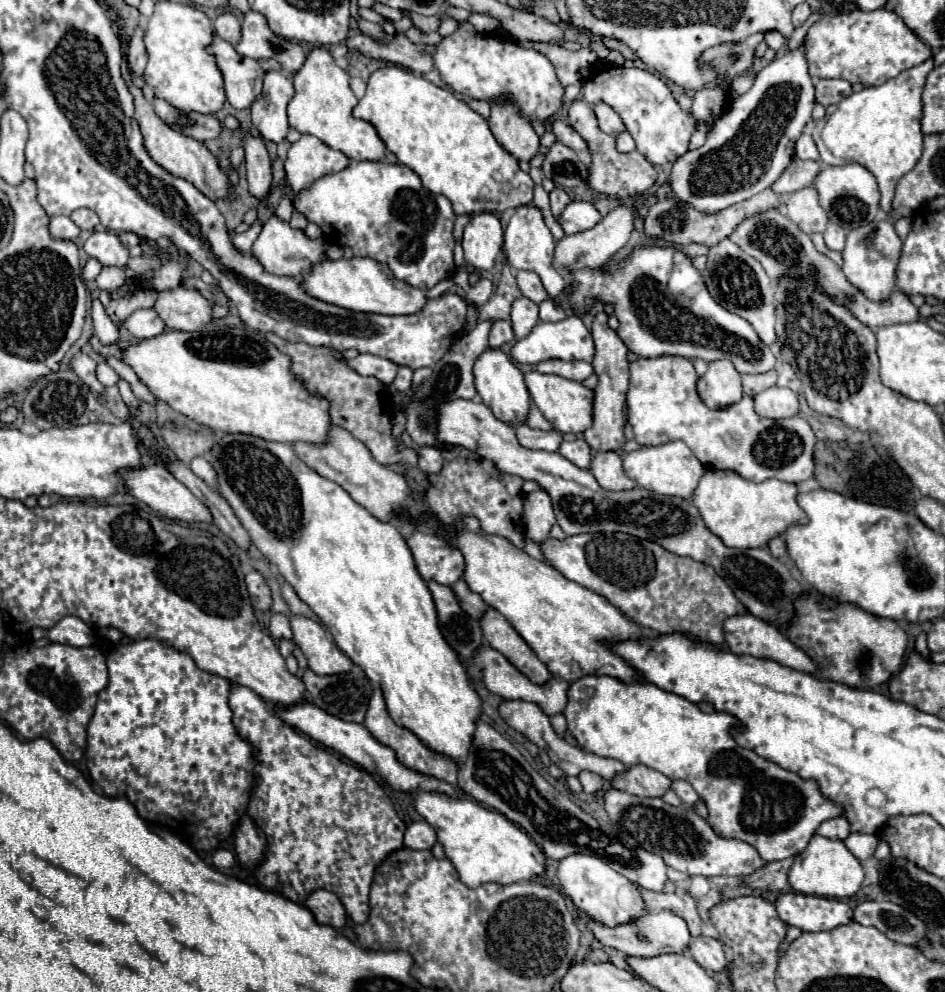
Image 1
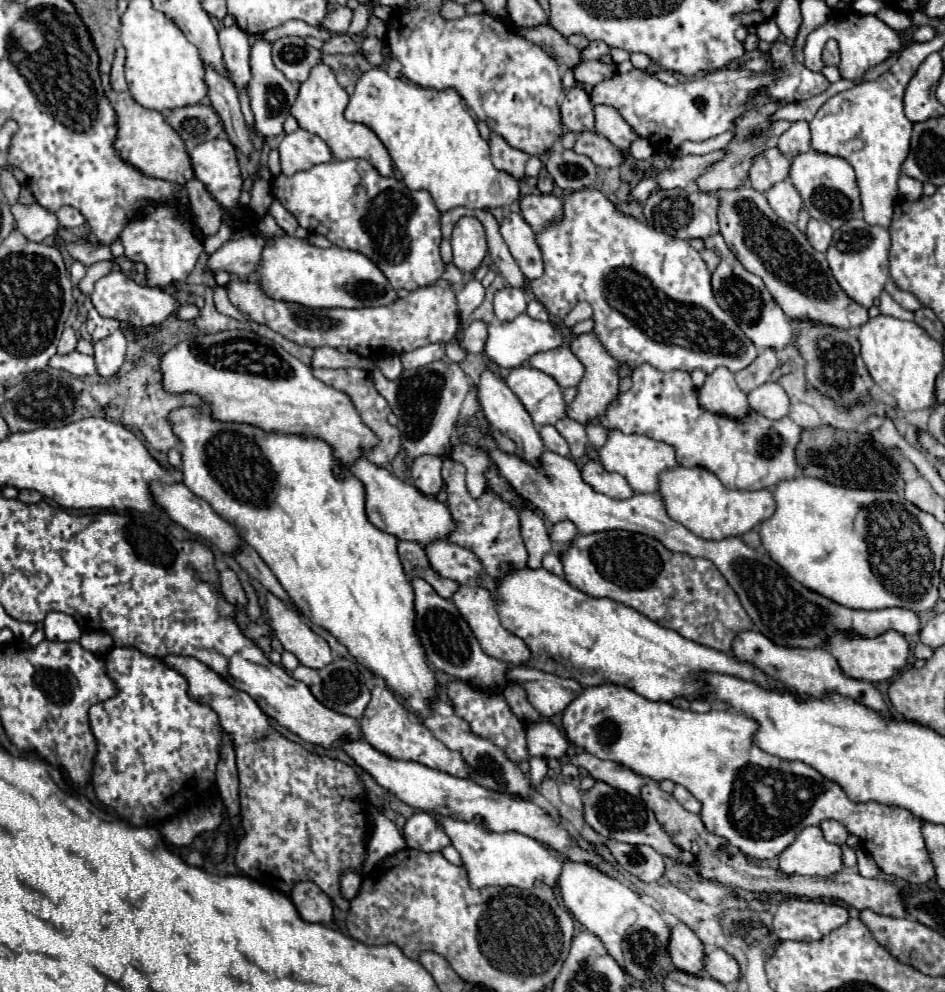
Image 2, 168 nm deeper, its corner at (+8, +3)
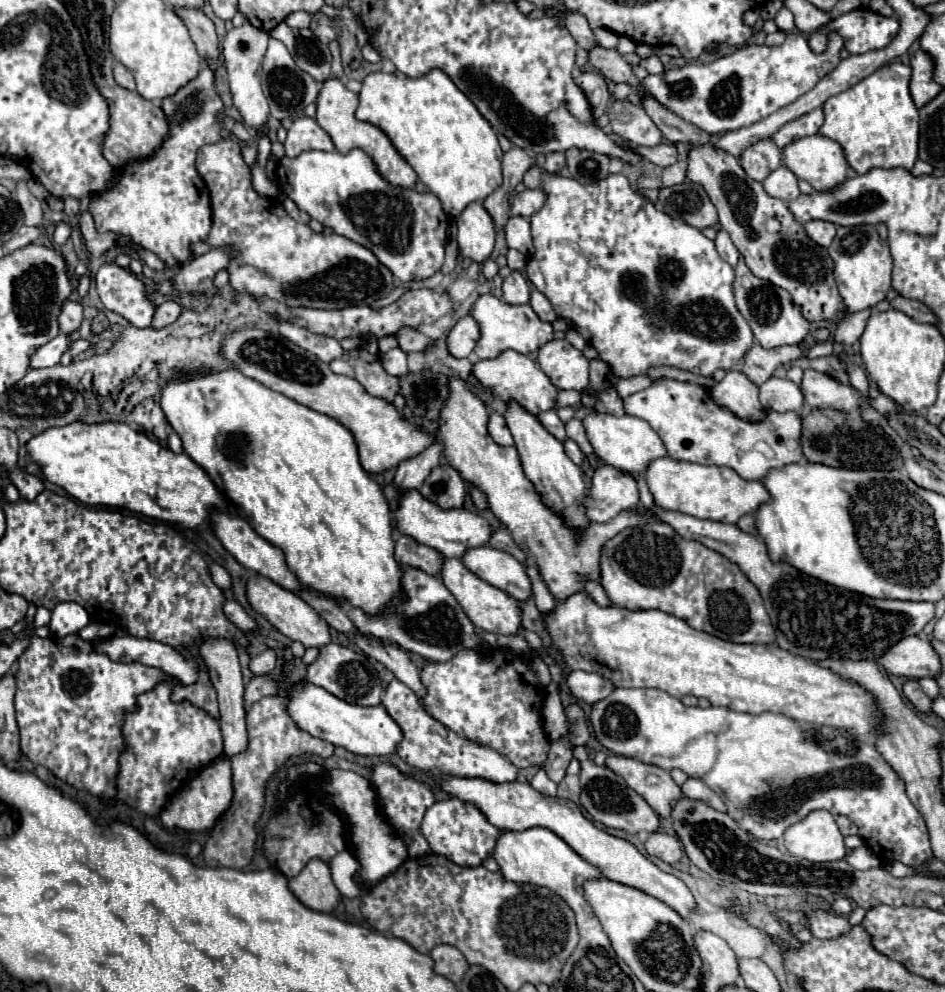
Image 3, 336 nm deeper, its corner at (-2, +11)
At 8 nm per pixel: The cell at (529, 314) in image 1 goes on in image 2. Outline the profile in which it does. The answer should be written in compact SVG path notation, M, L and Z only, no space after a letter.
M504 287L494 295L494 311L502 323L508 323L508 319L516 319L516 315L526 313L526 305L528 297L522 289Z

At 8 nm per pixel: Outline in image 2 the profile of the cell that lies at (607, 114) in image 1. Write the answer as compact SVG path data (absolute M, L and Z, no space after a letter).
M594 105L594 115L596 115L596 133L604 135L616 147L626 149L636 139L636 133L630 129L630 125L622 119L622 115L614 107Z

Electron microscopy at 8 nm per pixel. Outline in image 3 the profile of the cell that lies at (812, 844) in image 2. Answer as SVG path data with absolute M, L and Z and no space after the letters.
M810 811L802 821L790 825L784 833L786 849L814 863L838 861L846 855L844 837L838 831L836 819L830 811Z

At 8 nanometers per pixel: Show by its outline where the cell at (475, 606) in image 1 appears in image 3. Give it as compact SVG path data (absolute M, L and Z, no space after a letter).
M400 535L396 539L394 559L398 561L398 565L410 565L410 567L422 569L434 577L440 577L442 555L436 549L426 547L408 535Z

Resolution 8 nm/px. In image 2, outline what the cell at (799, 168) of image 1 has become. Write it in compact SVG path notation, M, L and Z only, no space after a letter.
M776 147L768 149L766 153L758 155L752 169L750 169L750 185L756 191L766 193L772 183L780 183L788 177L792 159L788 159L784 153L780 153Z

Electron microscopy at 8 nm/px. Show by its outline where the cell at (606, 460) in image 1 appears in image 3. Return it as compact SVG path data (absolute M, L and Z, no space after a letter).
M602 465L590 481L584 505L592 523L612 521L620 511L638 505L636 481L610 465Z

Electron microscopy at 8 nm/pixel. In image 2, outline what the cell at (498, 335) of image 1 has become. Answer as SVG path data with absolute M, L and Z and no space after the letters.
M472 321L472 325L464 331L462 347L470 353L480 353L484 349L484 339L488 339L488 325L484 321Z

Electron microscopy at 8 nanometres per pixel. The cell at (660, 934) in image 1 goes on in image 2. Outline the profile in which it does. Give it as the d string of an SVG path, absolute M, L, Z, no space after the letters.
M680 921L674 927L670 927L668 955L674 963L674 967L678 967L686 973L700 975L704 969L704 963L702 963L704 945L702 945L702 941Z

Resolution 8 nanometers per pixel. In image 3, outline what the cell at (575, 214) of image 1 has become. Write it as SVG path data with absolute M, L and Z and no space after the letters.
M526 189L524 193L516 193L510 203L510 213L520 217L532 217L538 209L542 209L546 201L546 193L540 189Z

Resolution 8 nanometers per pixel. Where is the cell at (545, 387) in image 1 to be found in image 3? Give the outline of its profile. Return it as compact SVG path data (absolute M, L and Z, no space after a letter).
M502 351L502 355L494 359L482 359L472 365L472 375L492 391L494 397L498 397L502 403L516 401L522 409L526 409L532 415L538 415L542 411L550 411L556 407L556 395L558 389L552 385L552 381L546 377L546 373L526 355L516 351Z

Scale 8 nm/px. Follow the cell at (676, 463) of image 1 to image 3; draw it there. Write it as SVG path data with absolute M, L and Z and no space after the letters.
M588 413L582 419L582 425L586 429L586 437L592 443L596 455L604 463L608 463L616 469L644 473L650 461L654 461L658 457L666 457L666 449L664 449L660 437L656 435L656 431L638 417L630 417L630 415L614 417L614 415L606 415L606 413Z

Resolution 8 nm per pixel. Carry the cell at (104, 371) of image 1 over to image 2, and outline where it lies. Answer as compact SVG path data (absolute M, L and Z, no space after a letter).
M78 351L70 353L70 355L54 355L50 359L50 367L54 369L64 369L76 377L92 377L96 375L96 363L94 357L90 355L82 355Z

